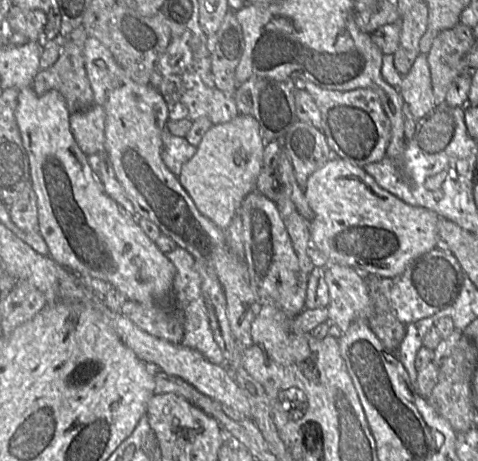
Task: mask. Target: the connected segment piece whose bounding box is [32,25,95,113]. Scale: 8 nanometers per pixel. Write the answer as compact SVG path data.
M82 25L70 32L63 43L58 60L50 67L39 71L33 79L32 88L38 95L57 90L65 99L70 113L83 111L95 104L94 93L85 69L84 45L89 37Z

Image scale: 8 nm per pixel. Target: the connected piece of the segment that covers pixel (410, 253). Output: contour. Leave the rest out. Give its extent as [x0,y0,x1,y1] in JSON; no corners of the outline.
[304,158,440,278]

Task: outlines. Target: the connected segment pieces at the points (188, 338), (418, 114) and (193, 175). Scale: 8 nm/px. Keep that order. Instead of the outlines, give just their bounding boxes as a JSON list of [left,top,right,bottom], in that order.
[[166,247,224,365],[398,53,436,120],[178,114,265,230]]

